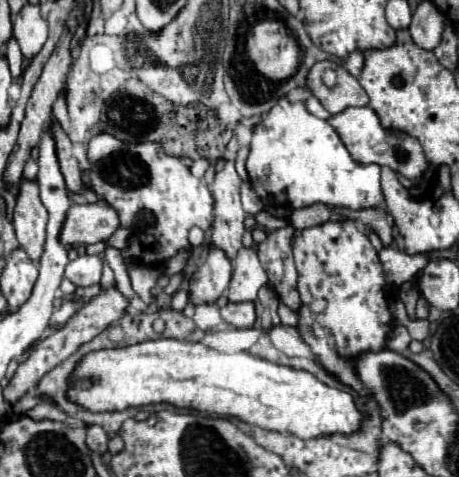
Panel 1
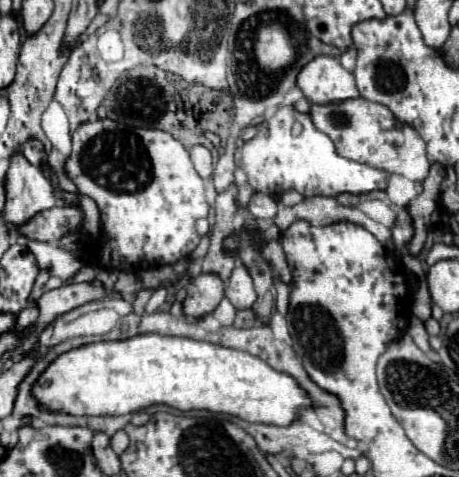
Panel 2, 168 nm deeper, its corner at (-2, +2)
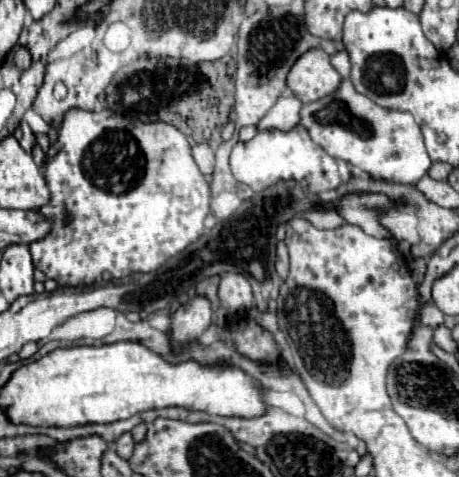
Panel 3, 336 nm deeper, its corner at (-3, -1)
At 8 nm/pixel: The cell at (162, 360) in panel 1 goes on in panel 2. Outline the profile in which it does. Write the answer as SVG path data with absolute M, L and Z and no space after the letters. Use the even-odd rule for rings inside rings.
M139 334L127 340L95 342L69 350L51 362L43 376L39 376L39 384L35 384L35 396L39 396L39 400L51 408L51 412L71 412L73 416L119 416L139 412L151 404L167 404L181 412L209 410L231 414L245 422L273 426L289 426L301 416L303 410L315 408L313 398L293 376L273 370L267 362L249 352L161 334Z

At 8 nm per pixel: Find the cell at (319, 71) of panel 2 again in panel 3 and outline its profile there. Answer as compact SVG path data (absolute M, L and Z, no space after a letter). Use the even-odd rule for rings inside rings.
M310 49L292 65L286 83L302 103L310 103L324 95L332 95L340 85L340 79L340 73L330 65L328 53Z

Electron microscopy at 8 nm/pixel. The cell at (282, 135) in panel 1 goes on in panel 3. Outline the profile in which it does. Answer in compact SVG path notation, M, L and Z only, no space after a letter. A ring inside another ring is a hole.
M300 125L286 133L278 129L266 129L260 131L250 141L244 143L238 141L230 155L230 169L240 183L246 183L254 191L264 191L264 187L272 187L272 183L278 183L280 179L282 181L306 179L312 195L336 189L338 185L346 183L352 175L344 161L334 159L322 147L316 147L316 143L308 139L308 131L304 131L304 127Z

